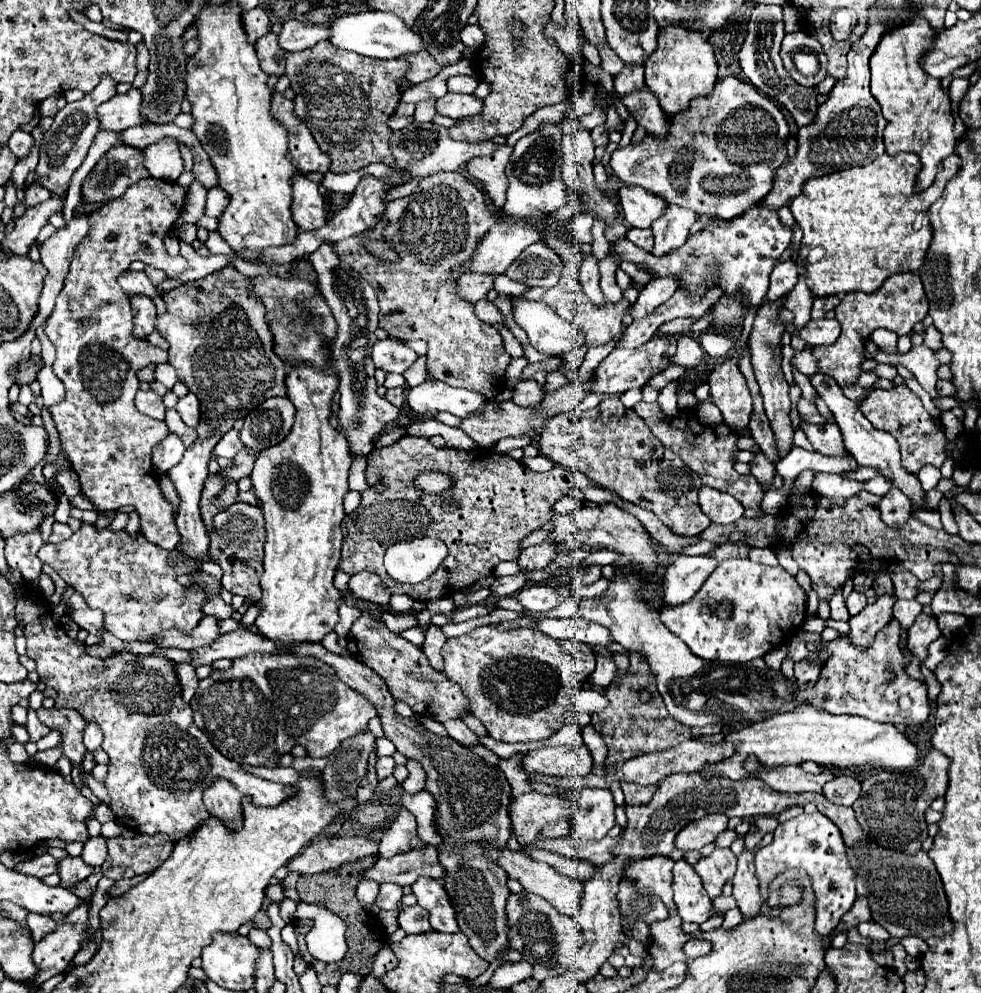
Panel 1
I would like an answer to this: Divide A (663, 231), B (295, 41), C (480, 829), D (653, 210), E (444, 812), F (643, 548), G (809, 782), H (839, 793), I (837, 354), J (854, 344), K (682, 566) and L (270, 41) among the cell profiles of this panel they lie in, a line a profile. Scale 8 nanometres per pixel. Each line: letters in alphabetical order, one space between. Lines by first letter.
A
B
C E
D
F
G
H
I J
K
L

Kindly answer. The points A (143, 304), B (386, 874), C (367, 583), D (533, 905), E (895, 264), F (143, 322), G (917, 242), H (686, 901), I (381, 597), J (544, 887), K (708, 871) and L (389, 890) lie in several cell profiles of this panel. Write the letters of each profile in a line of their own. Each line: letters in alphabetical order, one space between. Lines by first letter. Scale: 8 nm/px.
A F
B
C I
D
E G
H
J
K
L

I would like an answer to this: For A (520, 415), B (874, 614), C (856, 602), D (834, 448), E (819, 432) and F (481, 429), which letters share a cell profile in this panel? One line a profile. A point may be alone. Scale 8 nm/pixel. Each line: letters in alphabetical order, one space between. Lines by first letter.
A F
B
C
D E

